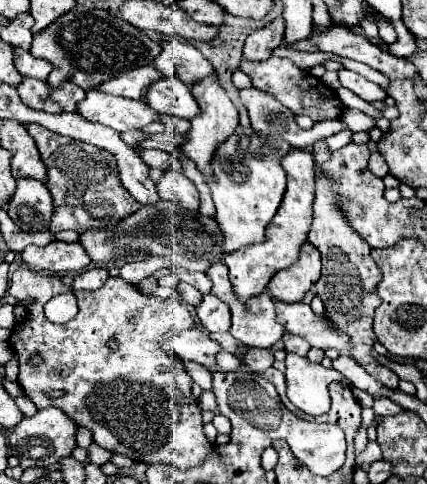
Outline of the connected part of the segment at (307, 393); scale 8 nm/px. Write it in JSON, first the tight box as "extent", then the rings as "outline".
{"extent":[285,354,351,416],"outline":[[[287,354],[285,358],[285,382],[287,382],[287,398],[303,412],[319,416],[329,410],[329,384],[343,382],[351,386],[351,382],[333,368],[321,368],[321,364],[313,364],[307,358],[297,354]]]}

